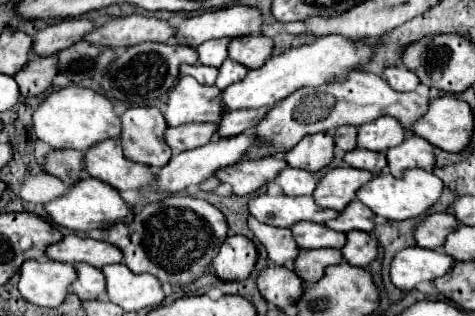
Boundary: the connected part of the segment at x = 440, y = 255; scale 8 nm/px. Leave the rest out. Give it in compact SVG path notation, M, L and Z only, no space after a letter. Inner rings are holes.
M420 246L406 248L396 254L392 260L390 278L396 288L408 292L414 290L416 284L426 280L436 280L444 276L456 260L442 250L426 250Z

